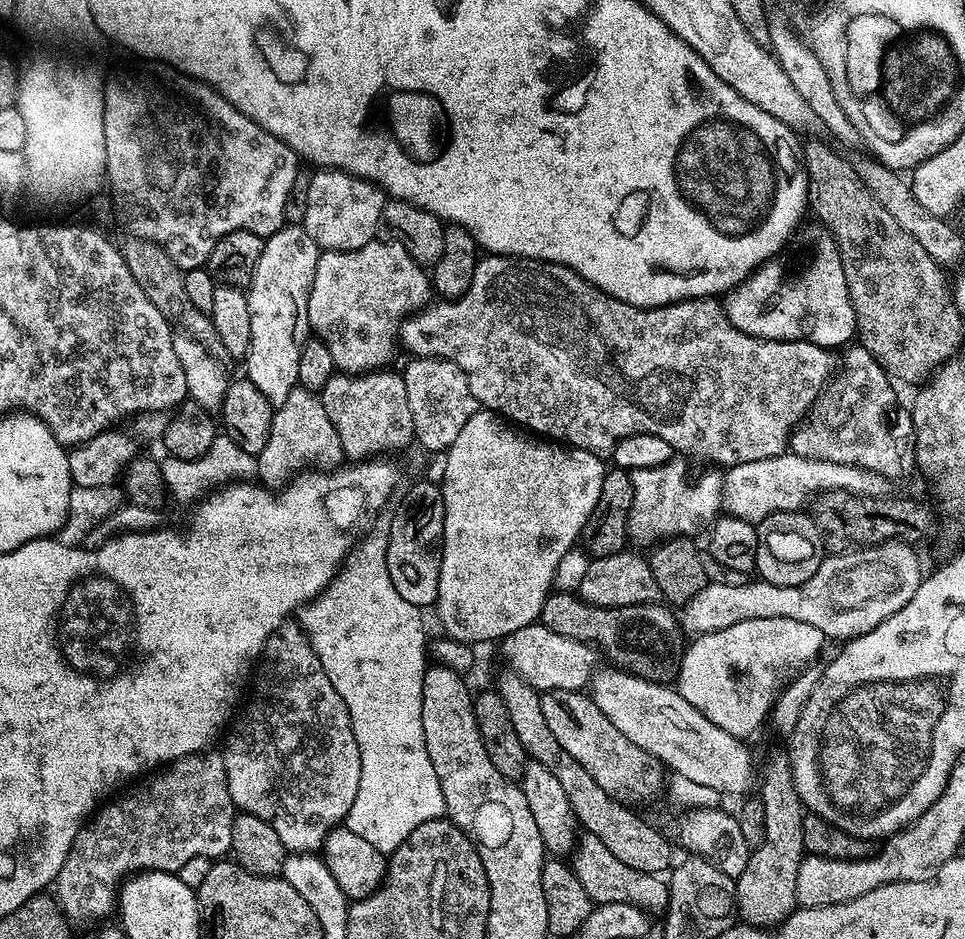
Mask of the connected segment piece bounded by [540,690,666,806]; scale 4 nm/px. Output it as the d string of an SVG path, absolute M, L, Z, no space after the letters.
M550 690L541 695L542 714L558 738L558 746L584 767L586 774L606 790L615 800L629 806L644 804L655 798L666 784L666 769L658 758L646 754L642 746L634 746L602 710L583 691Z

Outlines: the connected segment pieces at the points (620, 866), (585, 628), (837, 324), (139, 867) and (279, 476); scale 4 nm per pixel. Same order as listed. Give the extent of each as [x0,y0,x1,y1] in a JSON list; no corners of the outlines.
[[570,835,668,918],[539,591,686,685],[722,226,856,350],[54,750,238,921],[255,386,346,490]]

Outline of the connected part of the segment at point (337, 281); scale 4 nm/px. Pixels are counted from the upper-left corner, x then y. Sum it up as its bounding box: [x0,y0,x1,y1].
[308,238,433,374]

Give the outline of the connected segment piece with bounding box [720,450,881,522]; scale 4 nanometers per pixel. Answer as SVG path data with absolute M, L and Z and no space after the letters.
M791 450L774 458L736 464L733 468L727 469L723 477L720 494L721 509L734 518L753 522L759 522L770 514L779 512L799 512L809 503L810 498L821 492L876 494L881 491L881 481L873 472L867 472L864 468L854 468L849 464L802 458L795 456Z

